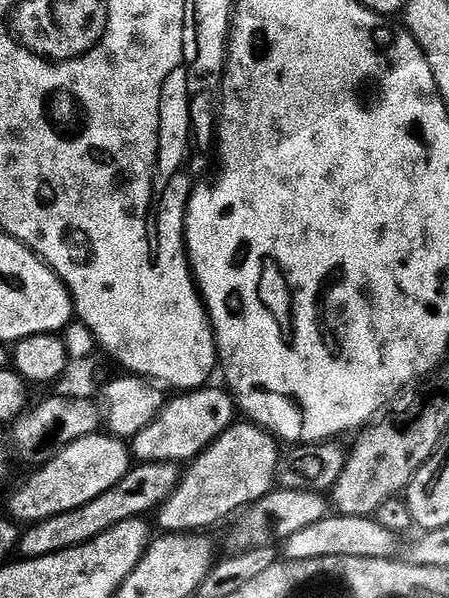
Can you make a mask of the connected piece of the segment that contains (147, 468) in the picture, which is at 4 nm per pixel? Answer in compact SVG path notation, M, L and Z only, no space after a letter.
M140 462L132 466L125 477L121 477L121 481L113 485L113 489L105 489L101 497L93 497L93 501L57 517L32 522L19 536L18 554L25 559L36 559L49 553L61 553L85 541L93 541L93 537L105 533L105 529L113 529L113 525L121 525L121 521L150 516L150 511L151 514L158 512L160 505L173 493L173 489L177 489L180 474L179 463Z

